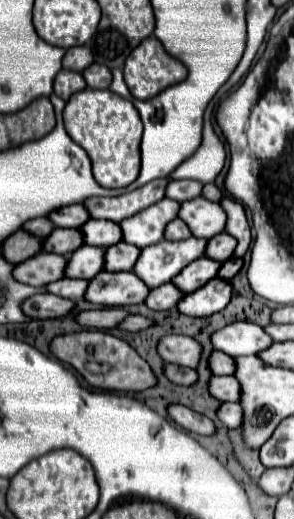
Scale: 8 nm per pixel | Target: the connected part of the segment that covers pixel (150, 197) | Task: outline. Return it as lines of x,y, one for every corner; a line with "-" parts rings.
161,178
115,198
87,198
83,206
87,208
91,218
121,222
123,218
129,218
141,212
143,208
159,202
165,196
165,186
167,186
167,178

